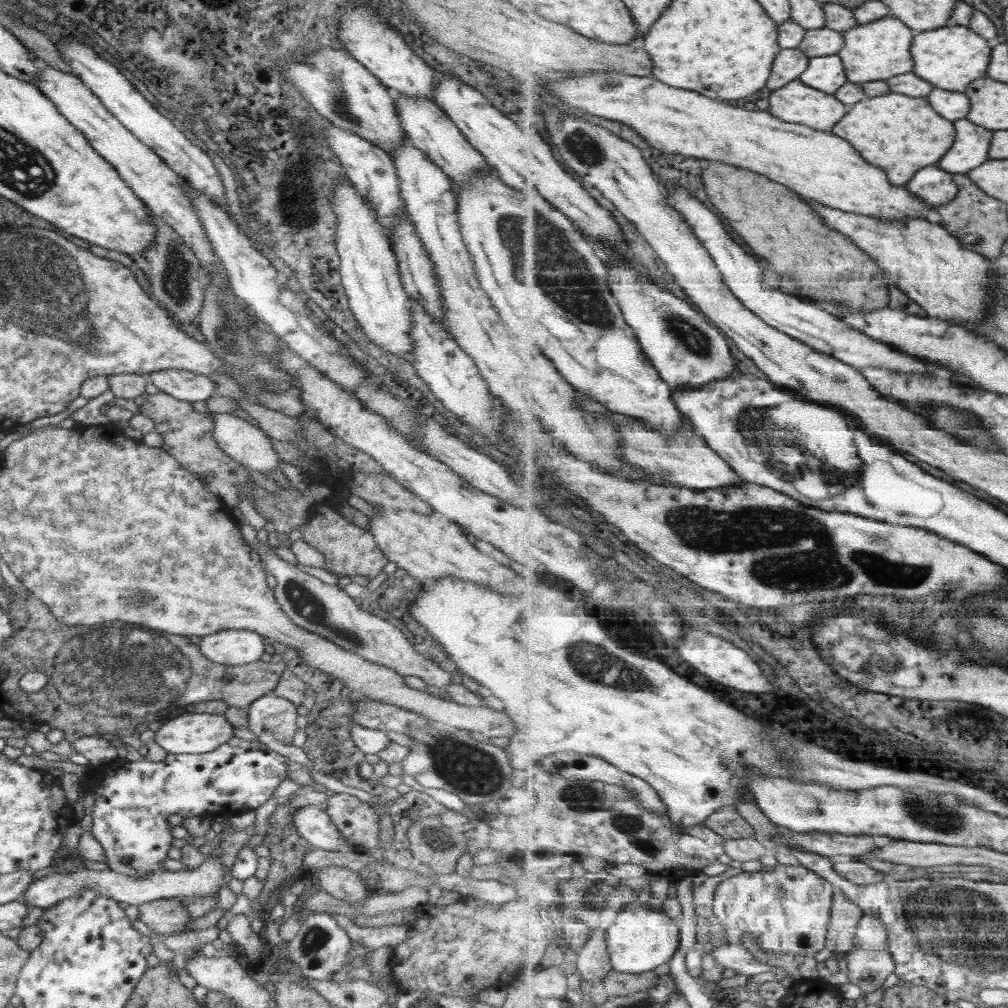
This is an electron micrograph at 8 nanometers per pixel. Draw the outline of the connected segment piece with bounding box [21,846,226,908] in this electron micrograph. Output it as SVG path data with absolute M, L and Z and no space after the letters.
M219 846L210 856L206 856L204 863L195 870L169 872L168 870L160 870L159 872L152 872L146 874L141 878L131 878L130 876L124 876L118 872L113 872L110 868L105 871L89 870L86 867L74 867L73 870L66 872L65 874L50 874L35 879L34 883L26 890L26 893L22 896L22 902L28 904L28 906L38 906L40 908L48 908L48 906L54 906L70 898L70 896L80 896L83 891L91 891L98 896L108 896L116 902L126 902L126 904L134 904L138 906L144 903L149 903L151 900L166 899L166 898L183 898L198 896L219 896L220 889L224 884L224 876L226 874L226 868L222 863L220 857Z

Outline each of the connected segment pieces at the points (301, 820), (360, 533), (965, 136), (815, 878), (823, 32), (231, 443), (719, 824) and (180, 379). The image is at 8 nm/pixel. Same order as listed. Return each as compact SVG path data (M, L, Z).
M311 805L298 808L291 823L295 825L298 834L310 844L310 848L350 850L347 848L346 839L338 831L338 827L320 808Z
M315 504L310 508L310 521L302 527L302 540L310 544L325 557L324 569L336 576L360 574L362 576L378 576L389 560L378 549L378 543L370 531L342 517L335 508Z
M970 119L955 121L958 129L957 143L950 149L940 167L956 173L968 173L981 167L990 157L996 132L976 124Z
M778 864L769 871L743 872L718 886L714 911L726 928L741 929L754 936L768 954L816 956L827 948L834 908L833 881L808 866Z
M828 26L821 29L809 29L804 42L798 46L810 58L839 54L846 46L845 33L838 32Z
M208 413L208 416L214 420L214 442L238 464L244 468L262 472L266 475L272 470L279 472L279 458L277 453L272 448L272 442L266 436L265 432L256 425L252 425L238 416L231 413Z
M733 807L722 808L722 810L716 812L707 821L706 826L727 839L738 840L752 838L757 835L757 829L744 819L738 809Z
M178 369L150 372L150 380L158 391L190 404L204 402L217 394L214 380L192 371Z

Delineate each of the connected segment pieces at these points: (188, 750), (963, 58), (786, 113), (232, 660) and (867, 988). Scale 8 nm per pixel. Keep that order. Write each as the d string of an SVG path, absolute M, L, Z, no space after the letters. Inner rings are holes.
M184 713L158 728L155 742L170 754L205 754L234 739L234 727L221 714Z
M948 24L933 31L918 33L913 46L917 67L913 71L937 87L966 93L975 80L989 74L994 47L992 40L986 40L968 26Z
M796 80L788 86L774 91L770 98L770 112L774 113L774 116L782 117L782 120L785 121L807 124L812 128L830 132L841 122L842 118L848 116L850 110L848 110L848 104L840 100L840 97L834 93L818 90L802 80Z
M228 629L203 636L199 649L216 664L243 665L264 654L264 637L246 629Z
M858 948L844 956L850 982L862 988L863 993L880 990L897 969L897 962L888 949L868 951Z

